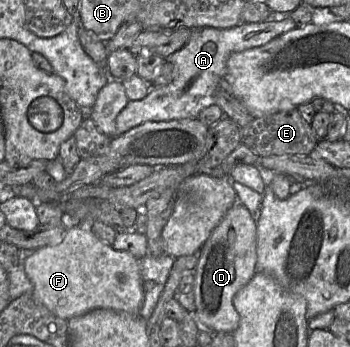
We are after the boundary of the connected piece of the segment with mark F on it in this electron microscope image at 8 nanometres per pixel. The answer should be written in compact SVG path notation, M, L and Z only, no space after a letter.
M69 224L60 243L36 249L24 262L33 285L33 296L59 318L69 320L95 309L111 309L137 315L144 301L140 260L101 241L86 225Z

